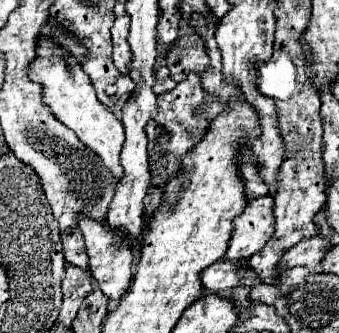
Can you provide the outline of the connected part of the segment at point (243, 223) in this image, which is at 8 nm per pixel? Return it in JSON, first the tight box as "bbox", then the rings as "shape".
{"bbox":[224,195,274,261],"shape":[[[264,195],[250,201],[244,213],[238,215],[238,219],[234,219],[230,245],[224,255],[226,261],[238,261],[242,257],[250,257],[266,245],[266,241],[274,233],[272,207],[274,207],[272,197]]]}

